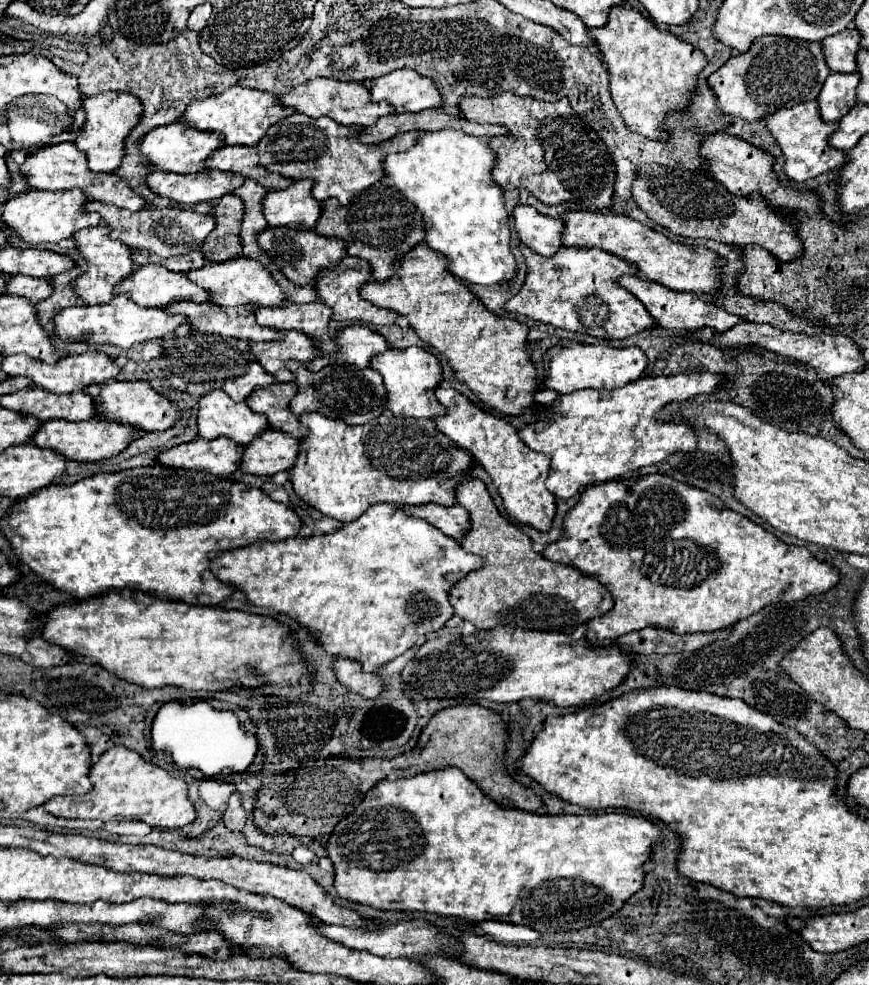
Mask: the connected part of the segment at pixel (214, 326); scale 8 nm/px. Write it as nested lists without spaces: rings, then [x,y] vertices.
[[[173,303],[173,313],[189,317],[189,325],[201,333],[217,333],[247,341],[279,341],[283,331],[261,327],[255,321],[255,311],[247,305],[219,307],[215,303]]]

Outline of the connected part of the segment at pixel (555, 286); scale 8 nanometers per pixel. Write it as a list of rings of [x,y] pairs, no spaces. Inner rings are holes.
[[[525,245],[519,247],[527,261],[527,281],[523,289],[505,303],[509,313],[523,315],[533,321],[551,323],[553,327],[585,333],[601,339],[625,339],[645,329],[659,325],[645,305],[635,299],[625,287],[619,285],[623,275],[637,275],[639,269],[613,253],[603,249],[577,249],[577,247],[561,247],[553,257],[541,257]],[[579,299],[581,299],[581,315],[579,315]]]

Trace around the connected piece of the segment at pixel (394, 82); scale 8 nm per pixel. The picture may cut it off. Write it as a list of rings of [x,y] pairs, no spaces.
[[[399,69],[371,81],[371,101],[387,101],[401,111],[423,111],[443,105],[443,95],[431,77]]]

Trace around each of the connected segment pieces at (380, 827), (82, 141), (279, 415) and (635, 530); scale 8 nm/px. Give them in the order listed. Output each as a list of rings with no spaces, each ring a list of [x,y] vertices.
[[[447,767],[409,779],[379,781],[359,807],[335,827],[327,853],[335,865],[335,889],[347,901],[391,911],[427,911],[477,923],[499,919],[529,925],[539,933],[557,933],[591,927],[613,917],[643,887],[643,865],[659,839],[661,829],[655,823],[627,813],[539,815],[501,807],[487,799],[463,771]]]
[[[107,91],[95,97],[87,97],[83,101],[83,109],[87,111],[87,123],[83,131],[77,135],[77,147],[87,155],[89,169],[91,171],[115,171],[125,155],[125,139],[131,133],[133,125],[139,123],[139,117],[143,117],[143,105],[141,101],[131,93],[121,91]]]
[[[275,383],[269,389],[259,387],[257,391],[253,391],[247,403],[257,413],[265,413],[273,429],[303,439],[307,437],[307,427],[303,427],[301,421],[289,409],[291,397],[295,397],[295,393],[297,393],[297,383]]]
[[[645,475],[587,487],[563,525],[563,537],[549,545],[543,557],[599,579],[615,597],[615,607],[607,615],[587,623],[585,637],[593,645],[645,627],[661,627],[679,635],[725,629],[765,605],[819,595],[833,589],[839,581],[839,571],[829,563],[817,561],[809,549],[779,541],[745,515],[727,509],[719,497],[667,475]]]

